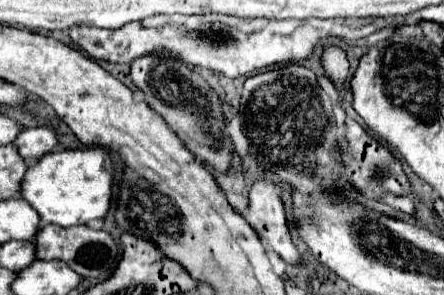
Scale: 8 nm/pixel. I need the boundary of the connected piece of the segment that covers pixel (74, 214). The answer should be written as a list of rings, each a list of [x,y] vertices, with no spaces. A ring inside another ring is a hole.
[[[64,149],[46,153],[28,167],[20,185],[20,197],[28,201],[44,223],[60,227],[84,225],[90,219],[102,219],[110,207],[112,161],[104,149]]]

